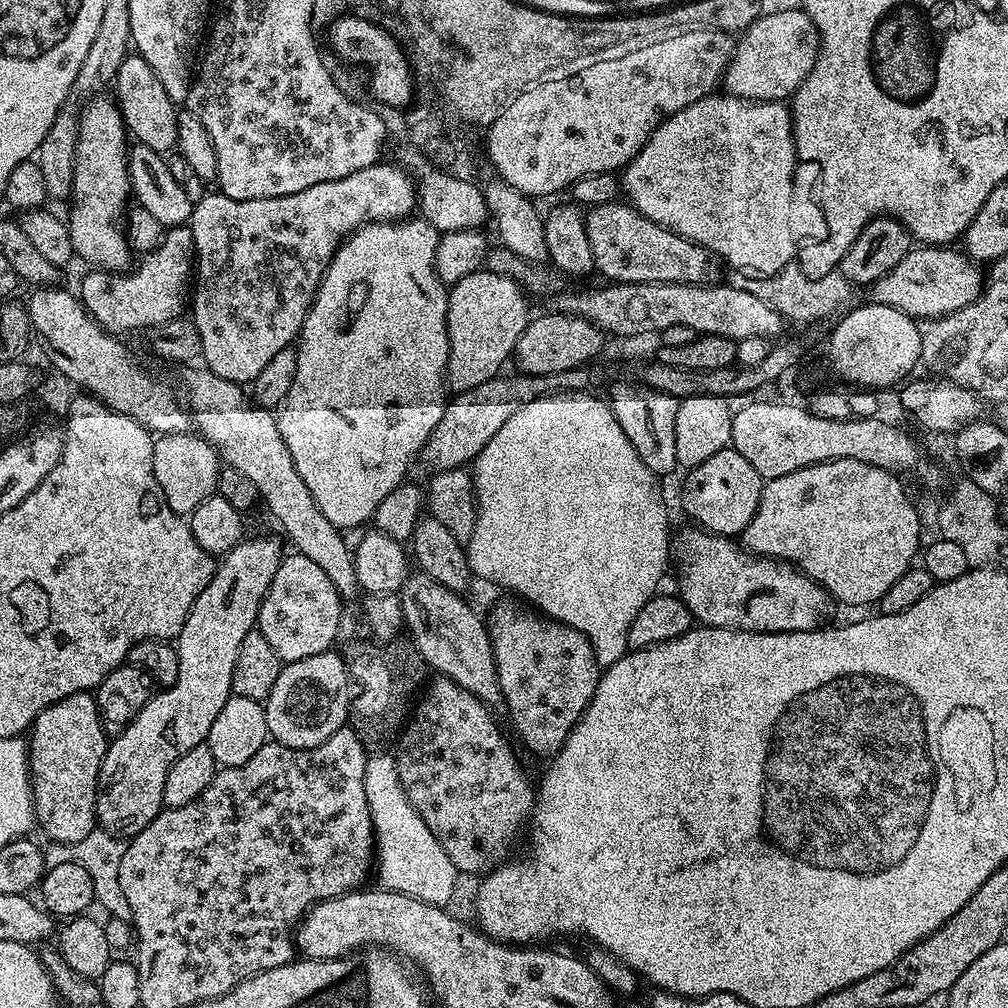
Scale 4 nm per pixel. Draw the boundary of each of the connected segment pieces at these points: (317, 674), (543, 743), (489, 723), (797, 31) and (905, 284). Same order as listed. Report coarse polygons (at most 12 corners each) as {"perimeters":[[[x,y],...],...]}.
{"perimeters":[[[339,651],[287,661],[263,701],[269,737],[313,748],[345,727]],[[498,605],[502,704],[534,755],[560,753],[602,669],[588,637]],[[423,689],[395,745],[406,798],[457,873],[534,807],[493,709]],[[799,6],[765,11],[735,41],[723,87],[787,101],[820,32]],[[916,246],[870,285],[871,303],[915,320],[979,298],[981,265]]]}

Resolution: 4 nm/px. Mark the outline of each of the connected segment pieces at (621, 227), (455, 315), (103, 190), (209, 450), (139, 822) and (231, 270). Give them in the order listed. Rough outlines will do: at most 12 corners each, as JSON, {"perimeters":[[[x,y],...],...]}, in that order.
{"perimeters":[[[624,202],[586,216],[622,284],[718,284],[719,256]],[[466,274],[448,293],[453,393],[501,375],[530,319],[524,288]],[[111,95],[79,118],[66,216],[72,250],[124,272],[115,224],[132,196],[130,136]],[[191,431],[152,441],[154,478],[187,517],[217,491],[220,453]],[[279,542],[224,553],[175,641],[178,678],[105,747],[96,819],[137,836],[207,741]],[[374,163],[298,194],[205,194],[190,319],[241,386],[299,337],[342,241],[413,215]]]}

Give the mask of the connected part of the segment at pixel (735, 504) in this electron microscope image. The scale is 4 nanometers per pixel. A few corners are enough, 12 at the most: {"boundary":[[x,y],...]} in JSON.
{"boundary":[[729,446],[685,476],[691,523],[739,537],[765,486]]}

